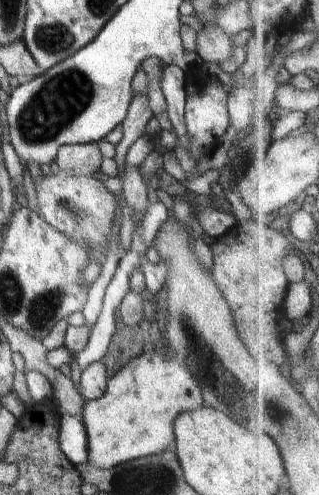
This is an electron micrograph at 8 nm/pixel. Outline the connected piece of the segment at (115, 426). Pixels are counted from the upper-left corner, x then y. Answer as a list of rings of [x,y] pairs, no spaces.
[[[158,351],[142,353],[136,359],[128,361],[115,375],[108,378],[106,391],[100,399],[86,401],[82,407],[78,419],[86,427],[88,465],[107,470],[120,465],[120,463],[158,455],[173,449],[174,431],[172,431],[172,423],[174,423],[176,415],[180,415],[184,411],[198,409],[202,405],[205,403],[202,399],[202,391],[198,387],[198,381],[194,379],[184,361],[176,361],[168,352],[165,355],[158,353]]]

